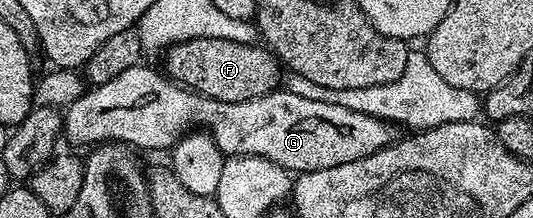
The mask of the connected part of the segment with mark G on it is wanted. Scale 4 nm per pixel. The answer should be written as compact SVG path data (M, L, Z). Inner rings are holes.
M137 65L126 69L126 73L118 73L114 81L106 81L89 86L84 94L66 107L63 112L65 140L69 139L76 147L87 148L89 145L113 142L122 143L129 148L141 147L144 151L164 151L175 147L181 135L193 129L203 129L214 145L225 157L233 155L257 155L263 159L274 161L289 173L303 173L330 169L334 165L346 165L350 161L358 161L362 157L370 157L382 149L386 149L398 138L398 131L391 123L378 117L370 117L366 113L358 113L354 109L346 109L328 99L314 101L302 97L299 90L284 91L277 89L268 95L254 97L250 101L227 103L214 101L210 97L181 87L179 83L169 79L159 70L154 71L145 65Z

